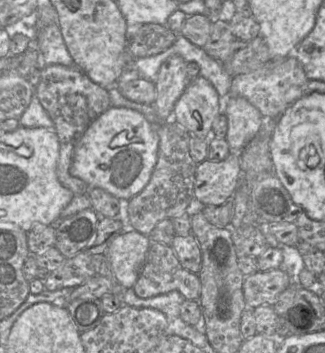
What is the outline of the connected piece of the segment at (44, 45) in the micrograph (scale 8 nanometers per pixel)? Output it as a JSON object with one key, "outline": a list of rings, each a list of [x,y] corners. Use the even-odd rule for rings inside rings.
{"outline":[[[57,23],[42,28],[36,41],[37,50],[41,55],[41,68],[52,64],[75,66]]]}

